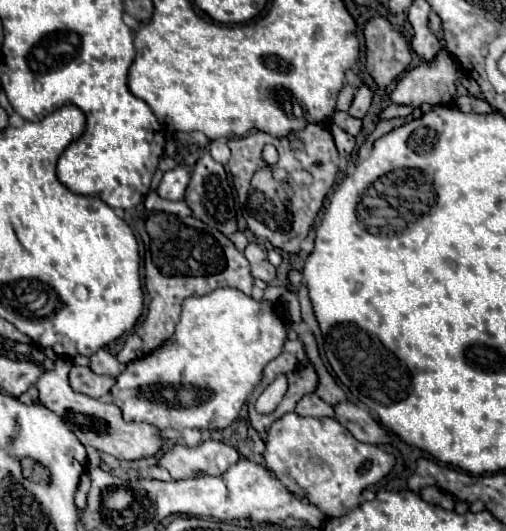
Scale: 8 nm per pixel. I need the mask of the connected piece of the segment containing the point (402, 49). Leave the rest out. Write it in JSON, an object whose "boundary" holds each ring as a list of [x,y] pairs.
{"boundary":[[[372,18],[364,26],[366,70],[380,88],[386,88],[410,64],[412,54],[406,38],[394,32],[386,18]]]}

